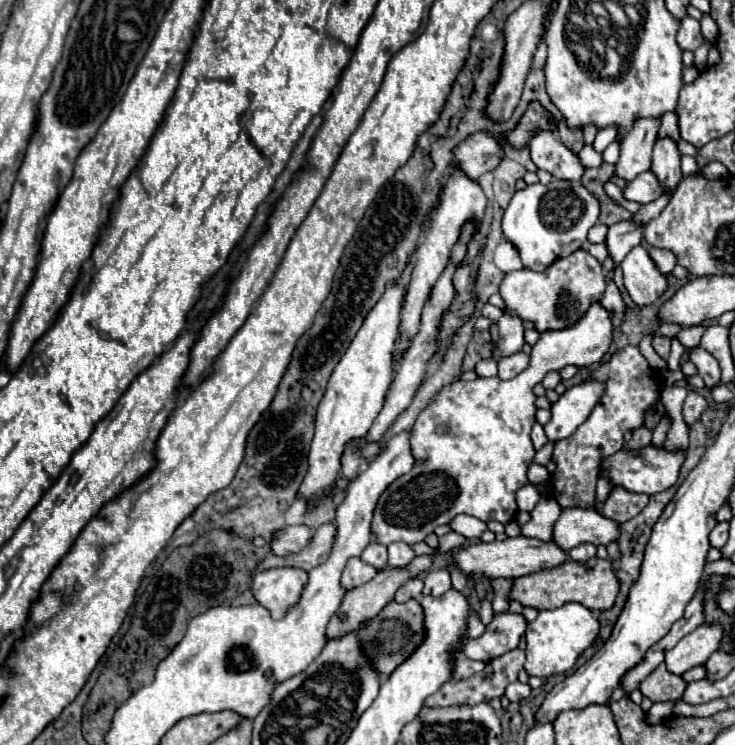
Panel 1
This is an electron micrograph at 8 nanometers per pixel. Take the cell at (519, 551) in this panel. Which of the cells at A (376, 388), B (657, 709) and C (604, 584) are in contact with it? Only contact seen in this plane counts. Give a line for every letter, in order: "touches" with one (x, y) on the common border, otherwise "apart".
A: apart
B: apart
C: touches (539, 570)

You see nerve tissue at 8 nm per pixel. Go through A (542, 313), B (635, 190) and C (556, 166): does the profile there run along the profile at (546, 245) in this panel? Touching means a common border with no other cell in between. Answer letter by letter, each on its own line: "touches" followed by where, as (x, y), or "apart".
A: touches (553, 262)
B: apart
C: touches (567, 179)

